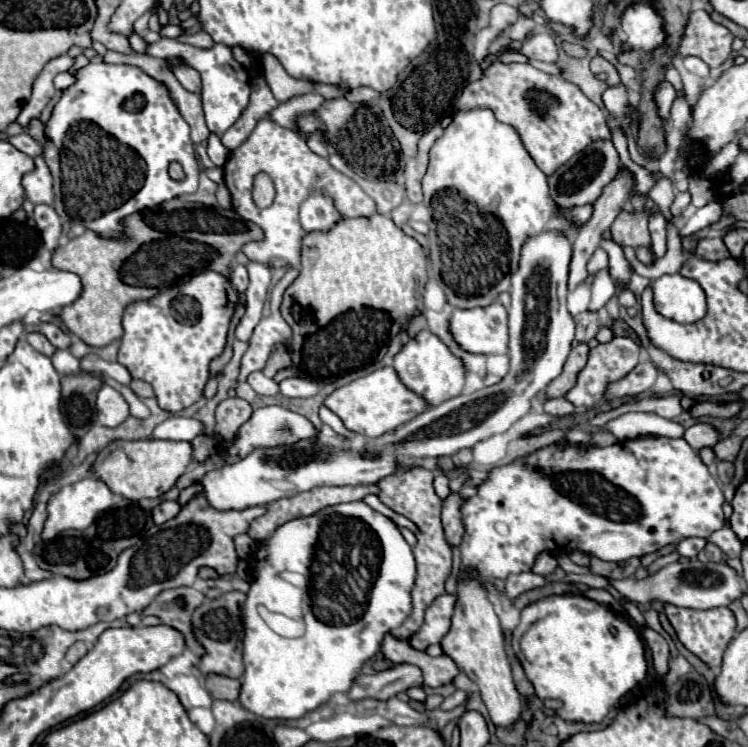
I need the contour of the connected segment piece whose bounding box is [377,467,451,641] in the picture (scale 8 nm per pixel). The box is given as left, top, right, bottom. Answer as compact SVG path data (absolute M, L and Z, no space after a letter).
M411 467L407 471L387 475L377 483L377 487L379 487L377 497L381 499L381 503L385 503L393 511L399 511L401 515L405 515L409 521L413 521L417 525L417 533L415 533L417 543L413 547L413 555L417 561L417 577L415 577L415 587L411 591L413 611L403 621L403 625L399 625L397 629L391 631L393 637L407 641L423 625L425 609L433 603L435 597L445 593L445 579L451 573L451 545L445 539L445 533L441 527L441 517L439 517L443 501L437 497L437 493L433 489L433 471L423 469L423 467Z

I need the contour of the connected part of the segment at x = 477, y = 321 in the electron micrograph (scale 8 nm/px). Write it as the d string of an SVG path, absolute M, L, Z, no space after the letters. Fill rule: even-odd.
M493 303L493 307L477 307L473 311L455 309L449 319L449 333L467 353L507 353L507 311L501 303Z

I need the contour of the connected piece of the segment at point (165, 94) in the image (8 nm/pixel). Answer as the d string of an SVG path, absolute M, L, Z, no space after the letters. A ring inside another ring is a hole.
M91 61L77 69L75 79L75 85L67 87L71 93L65 93L57 101L49 123L45 125L47 141L59 153L59 157L45 157L45 161L53 171L53 209L63 223L81 223L101 237L121 237L121 219L127 215L197 191L199 163L189 137L189 125L163 83L135 65L111 65L105 61ZM171 161L181 163L185 181L173 181L169 177L167 167Z

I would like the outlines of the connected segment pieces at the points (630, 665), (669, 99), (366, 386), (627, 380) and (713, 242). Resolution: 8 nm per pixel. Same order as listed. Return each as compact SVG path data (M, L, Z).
M551 595L523 607L521 623L512 633L511 645L527 679L535 687L535 695L541 701L559 699L563 705L555 713L565 721L601 723L609 709L639 685L647 673L643 641L635 629L625 621L625 617L593 599L587 599L585 595Z
M662 81L654 92L655 103L658 108L658 115L661 119L668 123L670 120L670 110L676 97L674 87L667 81Z
M383 367L379 371L373 371L361 379L355 379L353 383L347 383L345 387L335 389L327 399L325 407L329 407L349 431L367 435L367 437L381 437L383 433L395 431L399 425L407 423L415 415L427 409L425 401L417 397L413 391L409 391L399 379L393 367Z
M641 363L637 365L633 371L629 371L623 379L609 383L607 391L605 391L605 399L623 399L623 397L633 397L639 395L643 391L649 391L649 387L653 385L655 377L657 377L657 367L653 363Z
M701 239L695 249L695 255L705 261L721 261L729 257L729 251L721 239Z

